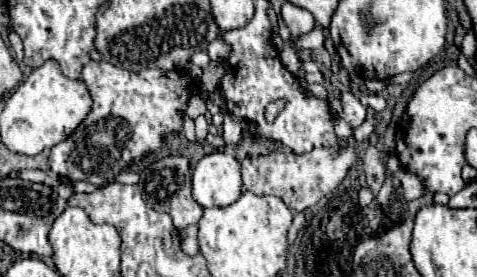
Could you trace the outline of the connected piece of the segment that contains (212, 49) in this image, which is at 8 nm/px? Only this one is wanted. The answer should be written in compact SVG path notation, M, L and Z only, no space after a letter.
M217 38L217 40L213 40L213 42L207 46L207 54L209 54L211 60L221 62L221 60L225 60L225 58L229 56L229 46L227 46L221 38Z

